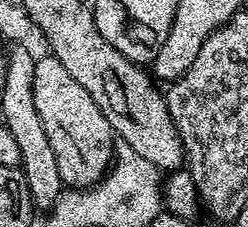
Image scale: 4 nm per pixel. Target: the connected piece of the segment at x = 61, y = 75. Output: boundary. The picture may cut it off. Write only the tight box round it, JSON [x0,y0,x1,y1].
[32,56,115,188]

